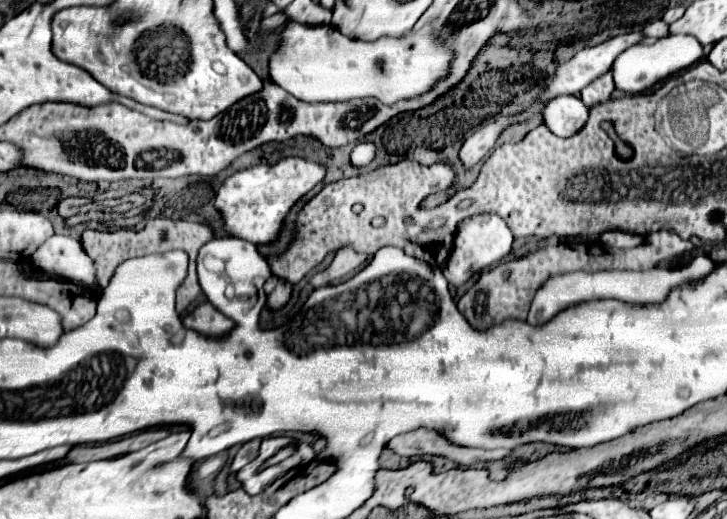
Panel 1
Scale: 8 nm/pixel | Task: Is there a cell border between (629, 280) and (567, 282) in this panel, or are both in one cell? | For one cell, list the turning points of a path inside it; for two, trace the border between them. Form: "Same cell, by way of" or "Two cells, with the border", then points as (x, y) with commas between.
Same cell, by way of (598, 284)

